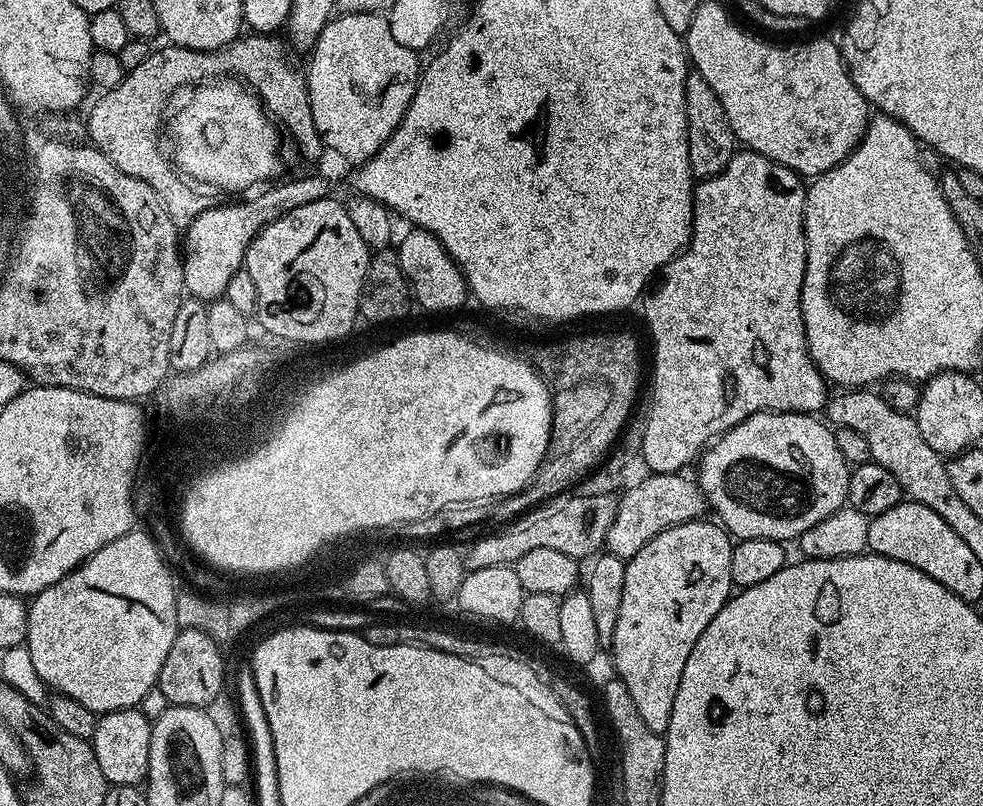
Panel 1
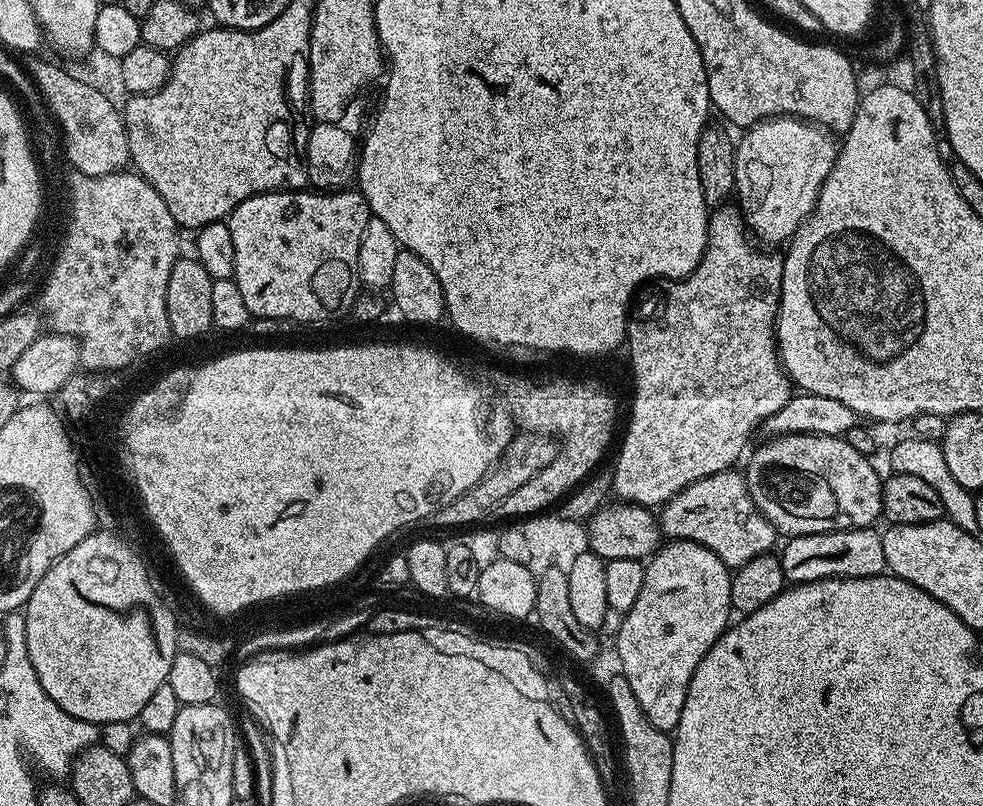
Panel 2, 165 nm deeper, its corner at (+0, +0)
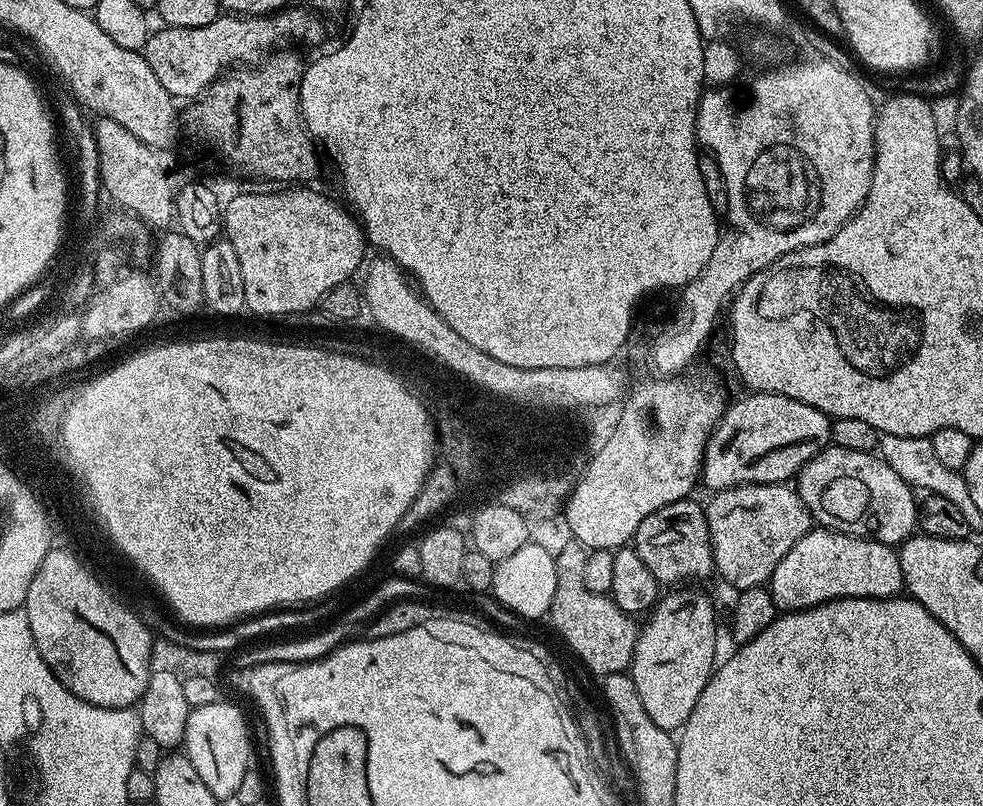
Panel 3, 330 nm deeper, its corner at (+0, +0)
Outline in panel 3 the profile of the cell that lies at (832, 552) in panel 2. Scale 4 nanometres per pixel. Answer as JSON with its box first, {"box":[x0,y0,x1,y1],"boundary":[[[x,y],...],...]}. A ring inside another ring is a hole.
{"box":[770,526,905,613],"boundary":[[[816,526],[774,566],[770,591],[781,613],[800,612],[842,598],[899,596],[905,591],[900,554],[893,545]]]}

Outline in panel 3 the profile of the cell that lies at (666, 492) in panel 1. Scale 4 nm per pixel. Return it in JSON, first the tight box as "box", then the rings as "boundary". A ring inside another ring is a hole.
{"box":[704,483,814,590],"boundary":[[[787,483],[782,484],[739,484],[715,493],[706,504],[704,513],[712,539],[712,563],[715,575],[721,576],[732,590],[758,588],[767,585],[774,574],[774,566],[790,554],[790,546],[811,532],[814,521],[810,510],[802,502],[799,491]]]}

